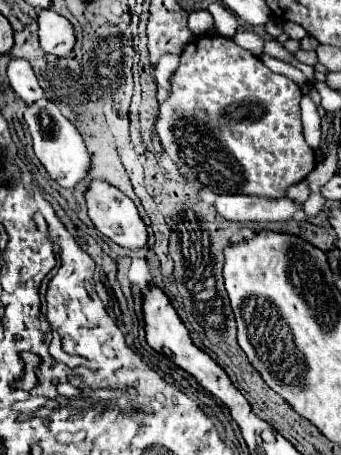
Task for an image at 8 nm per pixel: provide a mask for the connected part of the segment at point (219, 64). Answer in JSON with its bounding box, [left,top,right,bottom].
[156,33,316,197]

